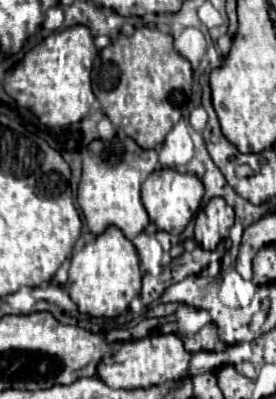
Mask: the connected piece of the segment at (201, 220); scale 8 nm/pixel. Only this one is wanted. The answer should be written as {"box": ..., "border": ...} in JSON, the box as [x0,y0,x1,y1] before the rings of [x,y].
{"box":[194,198,234,250],"border":[[[212,198],[196,216],[194,238],[200,248],[214,250],[216,244],[228,236],[234,224],[234,210],[224,202],[224,198]]]}

